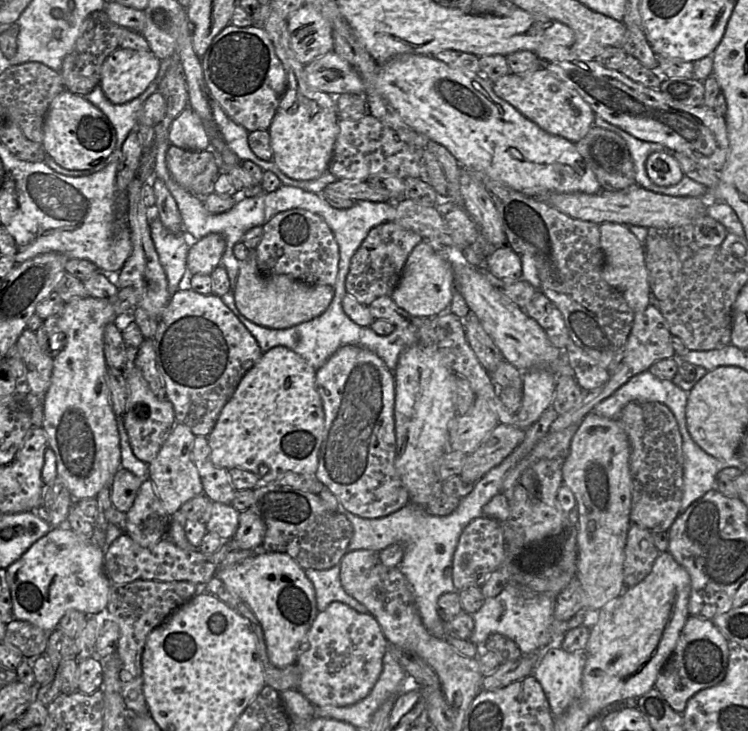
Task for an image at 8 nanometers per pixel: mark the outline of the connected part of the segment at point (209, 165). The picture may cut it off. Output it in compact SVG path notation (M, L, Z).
M170 145L166 164L175 181L199 198L213 193L214 183L221 172L218 157L211 149L193 151Z

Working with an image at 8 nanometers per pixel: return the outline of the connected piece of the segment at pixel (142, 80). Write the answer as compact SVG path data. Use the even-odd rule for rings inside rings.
M119 47L102 64L99 86L110 102L124 104L138 97L156 80L160 65L161 60L151 51Z

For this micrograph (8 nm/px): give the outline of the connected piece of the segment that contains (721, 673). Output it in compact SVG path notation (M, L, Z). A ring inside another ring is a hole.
M690 615L655 687L676 712L683 714L691 697L700 690L718 685L725 678L729 652L730 643L712 620Z

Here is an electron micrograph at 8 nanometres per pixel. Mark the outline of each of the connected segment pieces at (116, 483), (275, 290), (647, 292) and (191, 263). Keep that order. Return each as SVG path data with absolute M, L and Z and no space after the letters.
M120 467L117 473L115 474L110 486L110 497L112 505L118 511L127 513L133 506L137 493L140 489L141 484L144 482L144 479L149 479L149 478L137 477L132 472Z
M251 251L249 257L241 261L233 294L237 309L248 320L261 326L282 329L313 319L324 312L332 300L334 287L307 284L284 274L263 275Z
M604 222L599 225L600 244L604 253L602 278L620 291L634 313L642 312L651 303L651 288L645 262L645 248L624 224Z
M210 233L192 241L187 254L187 271L190 275L210 275L221 264L226 247L225 238L219 233Z

